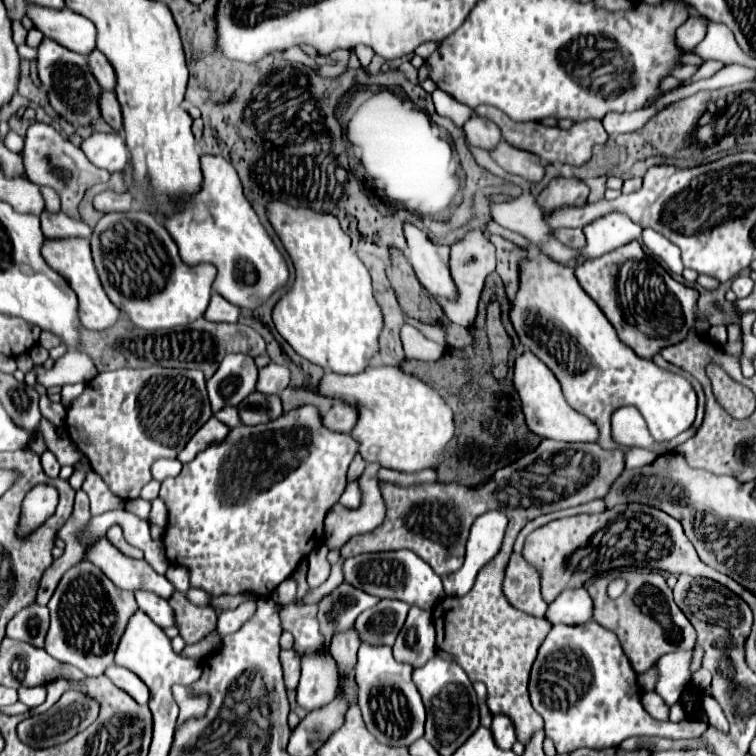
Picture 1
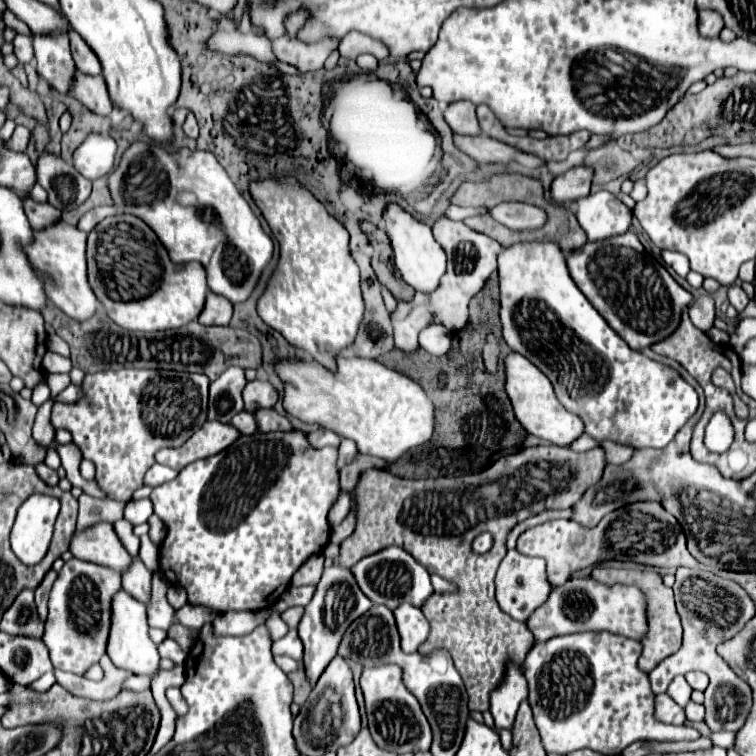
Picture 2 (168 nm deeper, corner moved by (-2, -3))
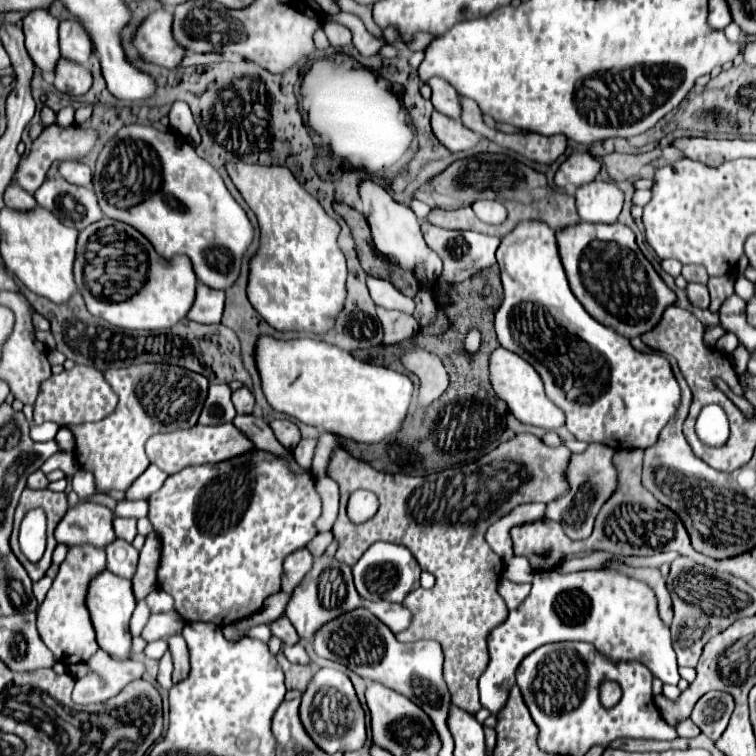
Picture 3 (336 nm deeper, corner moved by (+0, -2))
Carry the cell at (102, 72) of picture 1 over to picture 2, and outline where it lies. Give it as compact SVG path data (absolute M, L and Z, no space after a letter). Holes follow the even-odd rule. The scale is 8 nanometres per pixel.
M70 32L70 46L72 46L72 56L76 62L76 68L88 76L100 76L102 66L98 56L92 52L92 48L78 36L76 32Z

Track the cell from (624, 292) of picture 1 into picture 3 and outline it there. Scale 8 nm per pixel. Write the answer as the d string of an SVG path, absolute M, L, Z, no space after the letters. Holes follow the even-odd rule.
M580 221L576 227L556 231L556 241L570 289L576 299L598 323L614 329L626 339L640 337L650 331L660 321L664 309L676 301L676 295L666 287L638 249L630 227L622 223L600 225Z

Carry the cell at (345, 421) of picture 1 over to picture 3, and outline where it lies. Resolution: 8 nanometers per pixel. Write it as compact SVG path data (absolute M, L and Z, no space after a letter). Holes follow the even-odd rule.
M302 439L302 441L298 443L298 447L292 451L296 463L298 463L302 469L310 469L312 455L314 455L314 447L316 447L316 439Z

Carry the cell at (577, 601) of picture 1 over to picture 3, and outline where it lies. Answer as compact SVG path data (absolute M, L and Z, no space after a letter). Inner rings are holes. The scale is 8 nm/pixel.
M614 569L576 571L568 575L538 571L528 599L516 611L510 611L506 621L488 635L490 663L480 677L482 707L496 715L504 707L510 687L516 683L514 673L520 661L534 649L554 641L588 641L598 651L604 651L608 659L644 663L662 683L678 685L680 681L670 631L658 615L654 591L644 581Z

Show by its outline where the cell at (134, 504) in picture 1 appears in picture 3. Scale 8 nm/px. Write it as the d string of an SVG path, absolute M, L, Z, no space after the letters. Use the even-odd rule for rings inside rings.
M118 501L116 511L118 517L146 517L148 515L148 503L146 501Z

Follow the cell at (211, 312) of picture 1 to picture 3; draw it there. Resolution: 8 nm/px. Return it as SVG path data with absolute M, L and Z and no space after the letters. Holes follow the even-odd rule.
M198 283L194 305L190 307L186 317L196 323L220 323L222 309L224 309L224 291L210 289L204 283Z

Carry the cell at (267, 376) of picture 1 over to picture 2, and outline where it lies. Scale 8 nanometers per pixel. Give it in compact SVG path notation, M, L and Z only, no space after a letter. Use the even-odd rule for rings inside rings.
M252 380L244 388L244 408L256 412L256 408L274 408L278 402L278 392L268 380Z

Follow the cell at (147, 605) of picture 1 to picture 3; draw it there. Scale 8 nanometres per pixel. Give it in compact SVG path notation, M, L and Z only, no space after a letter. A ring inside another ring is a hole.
M114 539L112 545L108 545L104 551L106 551L108 571L132 579L138 563L138 551L130 543L124 543L122 539Z

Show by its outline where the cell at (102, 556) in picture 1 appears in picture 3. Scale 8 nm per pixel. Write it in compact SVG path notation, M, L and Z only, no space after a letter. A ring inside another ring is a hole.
M78 503L76 507L70 507L60 519L54 537L58 543L66 545L82 545L90 543L96 547L106 547L116 539L114 529L114 511L108 511L108 507L100 503Z

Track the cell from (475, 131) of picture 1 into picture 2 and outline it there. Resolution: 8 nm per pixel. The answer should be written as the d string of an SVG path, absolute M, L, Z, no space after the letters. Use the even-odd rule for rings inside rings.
M454 102L444 110L444 120L456 134L480 136L482 128L476 118L476 106L472 102Z

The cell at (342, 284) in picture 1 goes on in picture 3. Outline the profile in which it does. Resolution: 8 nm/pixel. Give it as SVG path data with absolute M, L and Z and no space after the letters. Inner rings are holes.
M226 163L226 171L254 211L260 227L260 247L250 259L248 299L278 331L308 331L324 335L346 299L346 259L336 237L340 225L282 165Z

